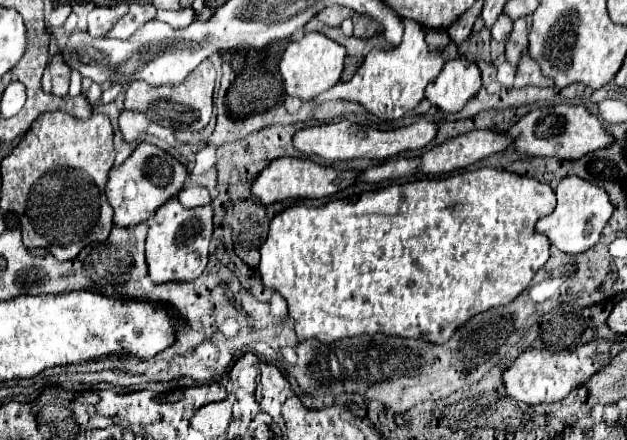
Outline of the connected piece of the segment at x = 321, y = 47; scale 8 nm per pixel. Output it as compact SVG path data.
M306 33L302 39L294 39L280 59L280 73L284 79L286 93L290 97L308 101L328 91L340 81L344 69L344 57L346 57L346 49L322 33Z

